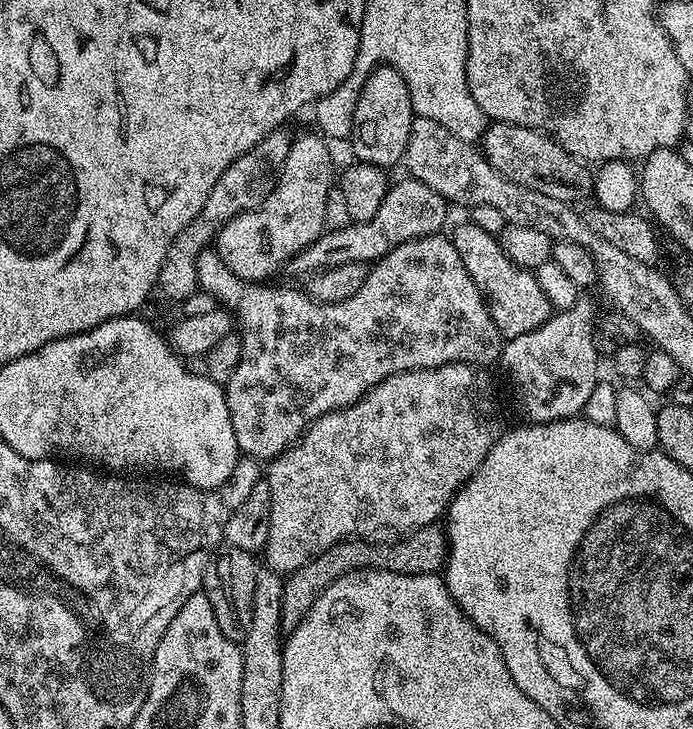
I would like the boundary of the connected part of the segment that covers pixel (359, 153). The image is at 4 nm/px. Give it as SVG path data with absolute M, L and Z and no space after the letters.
M381 64L366 78L352 111L350 145L356 155L353 157L361 164L374 164L385 170L399 165L410 142L413 119L412 99L406 78L402 78L402 74L398 74L398 70L389 64Z

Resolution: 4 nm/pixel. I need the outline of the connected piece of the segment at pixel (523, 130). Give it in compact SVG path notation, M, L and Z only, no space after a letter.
M489 123L484 129L482 151L494 170L530 190L538 190L538 194L550 194L550 198L577 202L593 191L593 173L588 173L584 169L587 167L569 154L553 136L547 136L536 128Z

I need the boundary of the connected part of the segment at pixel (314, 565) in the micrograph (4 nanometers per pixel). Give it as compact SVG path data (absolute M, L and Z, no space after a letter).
M443 527L420 528L397 540L400 540L397 544L376 544L380 542L369 542L364 538L339 540L334 546L330 546L330 550L310 558L306 566L298 566L298 570L287 573L282 590L281 629L291 630L298 627L302 618L310 614L320 593L325 592L333 582L350 572L381 568L398 574L430 574L439 573L443 569L448 558L448 538Z

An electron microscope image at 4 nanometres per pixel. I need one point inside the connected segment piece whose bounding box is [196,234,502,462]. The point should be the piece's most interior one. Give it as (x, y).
(418, 308)

